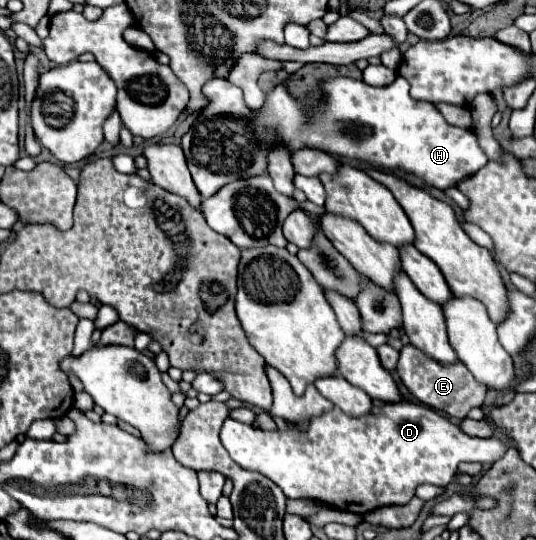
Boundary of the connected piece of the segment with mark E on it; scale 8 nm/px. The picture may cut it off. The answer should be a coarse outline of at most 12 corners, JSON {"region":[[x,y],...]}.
{"region":[[410,345],[396,373],[418,401],[464,419],[486,387]]}

